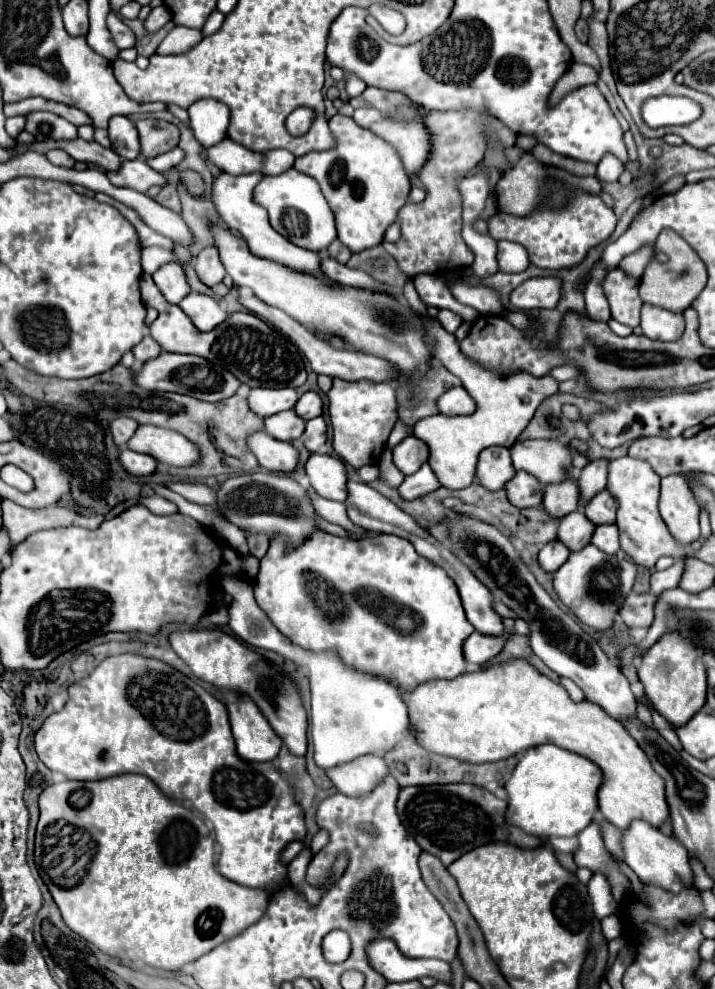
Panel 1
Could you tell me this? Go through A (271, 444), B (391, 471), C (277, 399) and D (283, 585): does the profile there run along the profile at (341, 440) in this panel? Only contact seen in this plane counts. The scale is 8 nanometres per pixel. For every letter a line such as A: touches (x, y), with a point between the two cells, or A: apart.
A: apart
B: touches (380, 456)
C: apart
D: apart

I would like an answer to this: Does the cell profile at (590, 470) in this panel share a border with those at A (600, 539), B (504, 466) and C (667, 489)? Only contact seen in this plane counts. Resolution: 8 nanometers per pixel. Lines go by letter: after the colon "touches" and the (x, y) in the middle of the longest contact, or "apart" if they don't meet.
A: apart
B: apart
C: apart

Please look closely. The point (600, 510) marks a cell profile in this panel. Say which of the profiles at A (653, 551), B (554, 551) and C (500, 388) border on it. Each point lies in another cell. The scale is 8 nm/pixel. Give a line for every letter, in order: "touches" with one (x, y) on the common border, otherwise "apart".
A: touches (617, 503)
B: apart
C: apart

